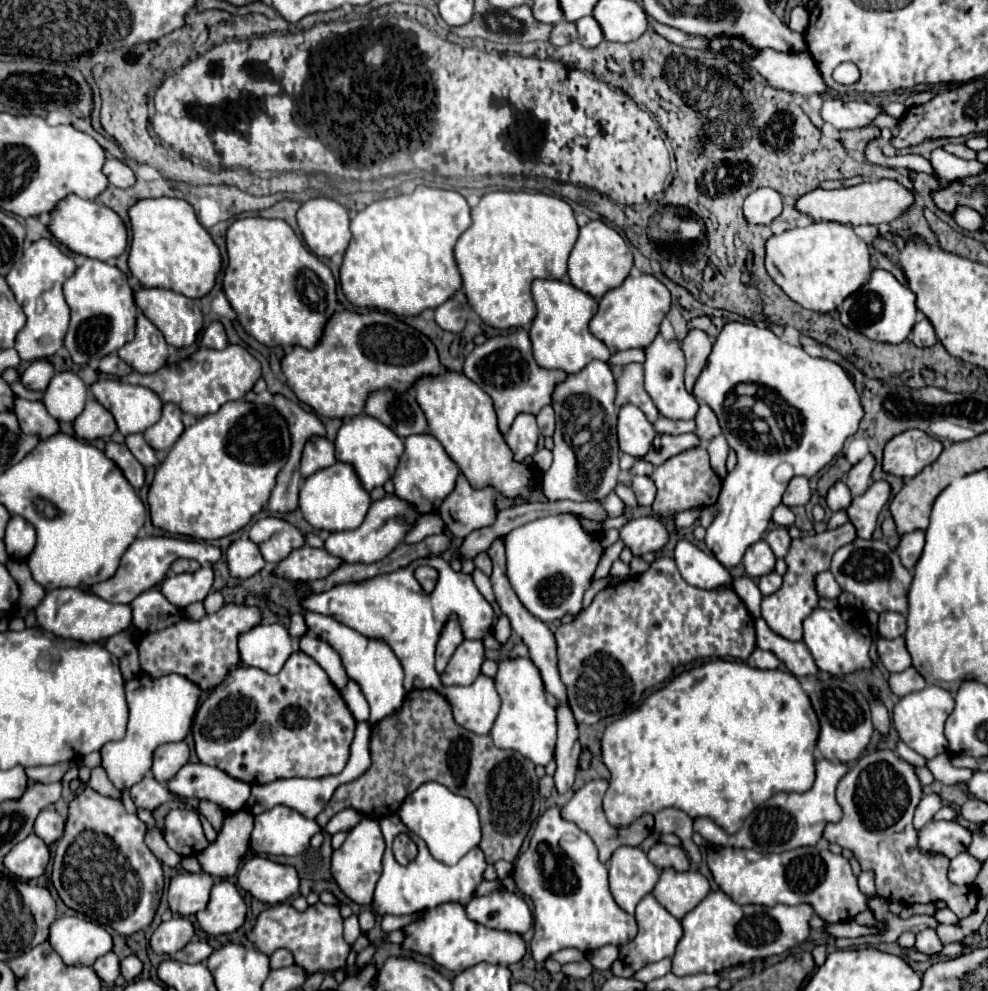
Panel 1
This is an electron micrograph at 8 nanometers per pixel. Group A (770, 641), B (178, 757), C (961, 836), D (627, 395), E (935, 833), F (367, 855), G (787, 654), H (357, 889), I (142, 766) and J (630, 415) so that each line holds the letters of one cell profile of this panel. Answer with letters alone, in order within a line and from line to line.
A G
B
C E
D
F H
I
J

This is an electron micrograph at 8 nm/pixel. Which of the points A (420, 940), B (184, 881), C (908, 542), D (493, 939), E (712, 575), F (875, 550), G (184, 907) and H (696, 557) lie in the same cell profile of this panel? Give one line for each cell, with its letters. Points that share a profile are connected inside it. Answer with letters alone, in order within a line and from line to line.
A D
B G
C
E H
F

